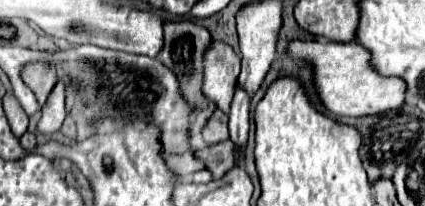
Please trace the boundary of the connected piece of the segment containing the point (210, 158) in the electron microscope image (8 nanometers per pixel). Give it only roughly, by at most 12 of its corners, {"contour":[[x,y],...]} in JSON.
{"contour":[[221,141],[195,151],[213,179],[233,167],[233,143]]}

